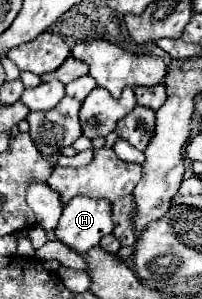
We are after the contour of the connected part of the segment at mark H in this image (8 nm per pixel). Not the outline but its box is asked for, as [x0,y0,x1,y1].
[55,196,113,254]

